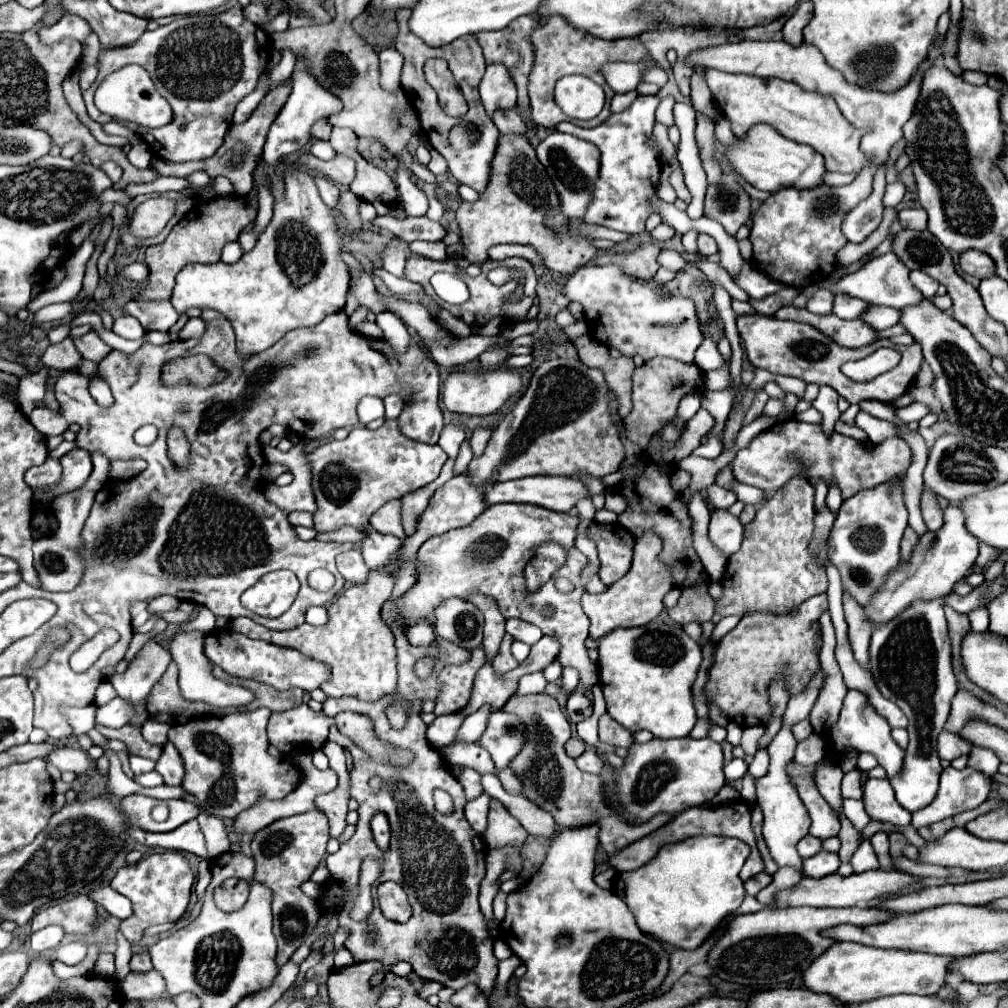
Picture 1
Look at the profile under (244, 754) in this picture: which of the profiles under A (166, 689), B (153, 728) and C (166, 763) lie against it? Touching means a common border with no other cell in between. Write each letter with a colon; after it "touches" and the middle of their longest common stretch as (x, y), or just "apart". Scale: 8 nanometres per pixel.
A: touches (191, 719)
B: touches (168, 732)
C: touches (181, 758)

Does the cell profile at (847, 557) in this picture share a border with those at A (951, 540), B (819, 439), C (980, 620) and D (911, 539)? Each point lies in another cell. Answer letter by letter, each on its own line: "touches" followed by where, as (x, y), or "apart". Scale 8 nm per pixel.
A: touches (882, 586)
B: touches (873, 487)
C: apart
D: touches (900, 544)

